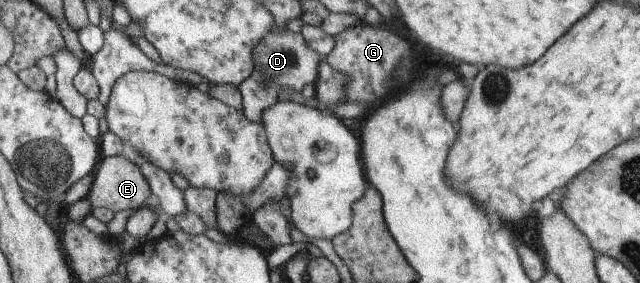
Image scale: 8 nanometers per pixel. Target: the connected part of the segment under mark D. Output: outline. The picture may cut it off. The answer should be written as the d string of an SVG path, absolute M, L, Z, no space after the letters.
M275 26L254 47L253 57L255 67L252 74L237 87L242 94L244 116L262 124L264 109L276 104L285 89L295 89L300 93L306 84L316 84L319 77L319 65L324 58L306 44L301 33L294 33L287 28L278 30Z

